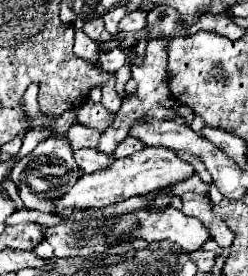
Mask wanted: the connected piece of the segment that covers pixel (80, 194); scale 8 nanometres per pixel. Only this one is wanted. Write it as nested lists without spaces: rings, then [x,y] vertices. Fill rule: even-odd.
[[[145,147],[137,153],[133,153],[133,157],[127,159],[115,159],[113,165],[109,169],[97,171],[97,173],[89,173],[77,179],[77,183],[71,187],[71,191],[67,191],[63,197],[53,199],[53,213],[59,213],[67,207],[71,209],[93,209],[93,207],[107,207],[119,201],[125,201],[133,195],[145,195],[149,191],[185,181],[189,177],[193,177],[197,171],[191,163],[183,161],[181,157],[177,157],[173,151],[169,149],[161,149],[161,147]]]

